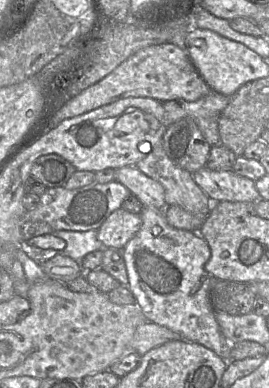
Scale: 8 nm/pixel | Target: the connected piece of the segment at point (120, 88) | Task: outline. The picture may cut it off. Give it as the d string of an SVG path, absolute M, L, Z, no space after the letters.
M172 43L152 45L138 50L103 79L67 99L54 116L50 129L56 128L65 119L81 115L122 98L149 97L162 103L171 100L192 102L211 91L192 64L186 49Z

